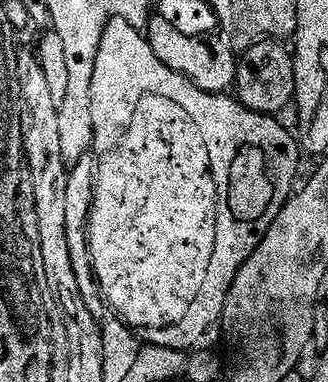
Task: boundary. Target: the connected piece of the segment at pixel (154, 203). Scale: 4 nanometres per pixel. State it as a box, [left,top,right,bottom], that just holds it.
[87,17,301,351]

